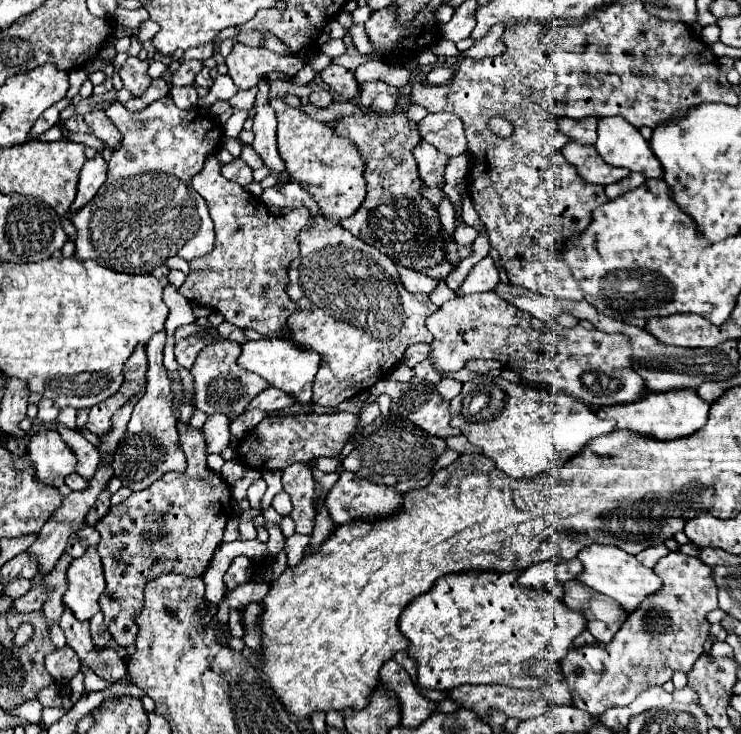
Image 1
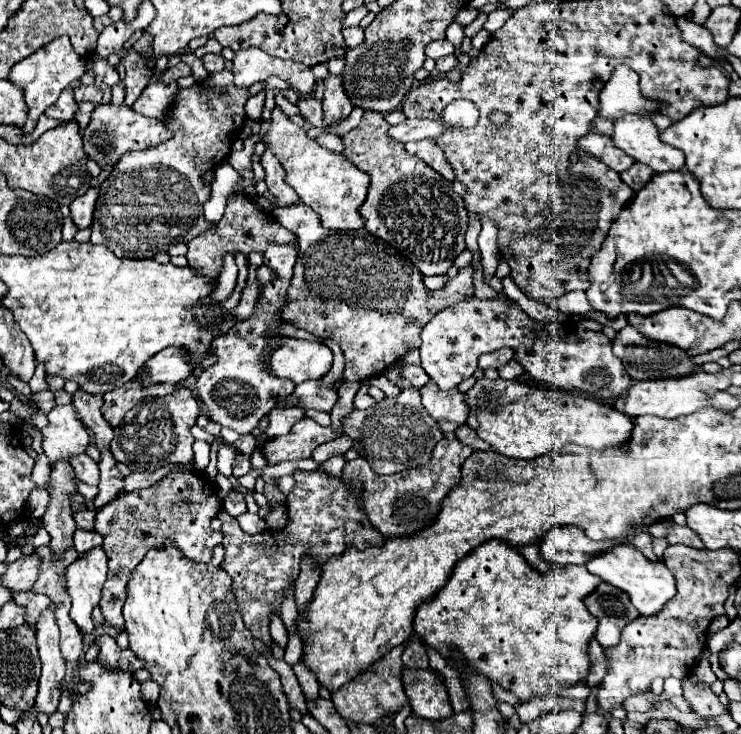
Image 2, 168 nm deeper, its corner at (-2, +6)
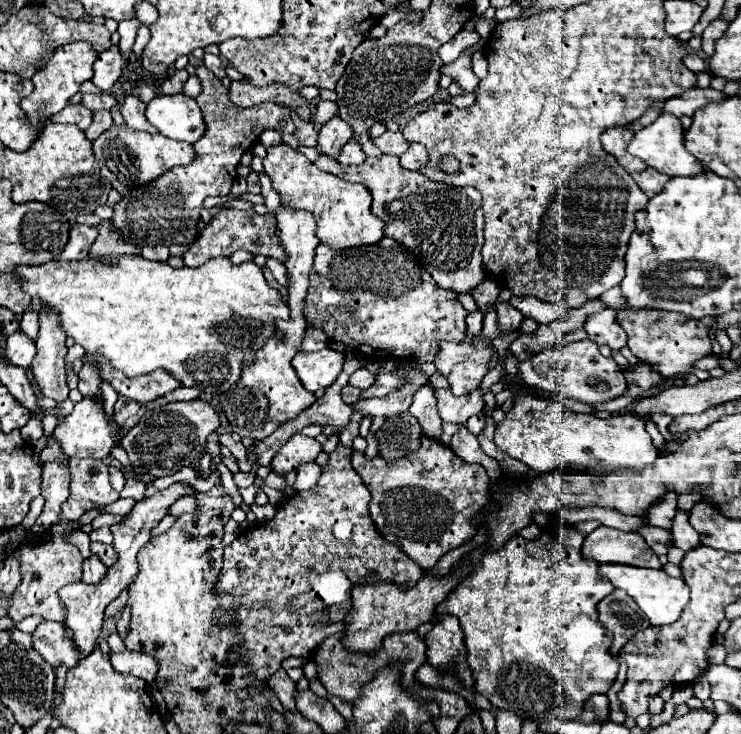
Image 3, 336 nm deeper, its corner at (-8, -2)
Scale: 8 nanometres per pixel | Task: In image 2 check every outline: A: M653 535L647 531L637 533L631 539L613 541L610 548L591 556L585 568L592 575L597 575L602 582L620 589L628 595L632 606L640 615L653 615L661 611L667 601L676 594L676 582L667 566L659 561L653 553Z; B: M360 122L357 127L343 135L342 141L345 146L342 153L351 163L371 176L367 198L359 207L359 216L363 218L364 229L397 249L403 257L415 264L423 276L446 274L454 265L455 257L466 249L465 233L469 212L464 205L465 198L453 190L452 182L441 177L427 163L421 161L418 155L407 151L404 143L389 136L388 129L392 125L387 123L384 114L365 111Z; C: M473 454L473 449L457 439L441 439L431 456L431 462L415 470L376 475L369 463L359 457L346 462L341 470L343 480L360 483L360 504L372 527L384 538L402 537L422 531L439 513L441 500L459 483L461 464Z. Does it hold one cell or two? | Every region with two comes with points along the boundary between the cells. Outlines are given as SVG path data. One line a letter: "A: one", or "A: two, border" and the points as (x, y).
A: two, border (632, 540), (647, 557), (657, 560)
B: one
C: one

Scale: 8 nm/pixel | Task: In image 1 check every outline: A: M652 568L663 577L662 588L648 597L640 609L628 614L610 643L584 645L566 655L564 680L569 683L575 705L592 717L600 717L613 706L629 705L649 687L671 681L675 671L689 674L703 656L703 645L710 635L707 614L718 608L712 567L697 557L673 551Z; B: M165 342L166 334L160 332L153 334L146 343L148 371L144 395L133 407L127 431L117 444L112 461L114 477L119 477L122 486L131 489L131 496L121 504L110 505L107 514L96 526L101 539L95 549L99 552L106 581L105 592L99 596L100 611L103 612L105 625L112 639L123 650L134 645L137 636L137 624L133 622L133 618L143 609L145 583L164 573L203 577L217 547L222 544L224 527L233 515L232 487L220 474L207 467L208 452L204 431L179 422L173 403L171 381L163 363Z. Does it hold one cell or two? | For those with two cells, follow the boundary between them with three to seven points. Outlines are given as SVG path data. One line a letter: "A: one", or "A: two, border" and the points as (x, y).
A: one
B: two, border (178, 421), (179, 442), (185, 458), (184, 469), (165, 472), (142, 490), (131, 492)

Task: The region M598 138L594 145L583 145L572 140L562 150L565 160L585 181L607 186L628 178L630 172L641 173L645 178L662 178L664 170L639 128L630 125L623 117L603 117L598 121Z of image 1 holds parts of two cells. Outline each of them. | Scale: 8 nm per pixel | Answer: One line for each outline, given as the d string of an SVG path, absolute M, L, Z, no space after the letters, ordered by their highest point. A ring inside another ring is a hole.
M613 116L600 119L596 130L598 138L594 145L606 164L641 173L645 178L662 178L664 170L661 163L651 150L650 143L641 135L639 128L630 125L623 117Z
M572 140L562 150L565 160L585 181L597 185L607 186L628 178L630 170L608 165L599 156L595 145L583 145Z

